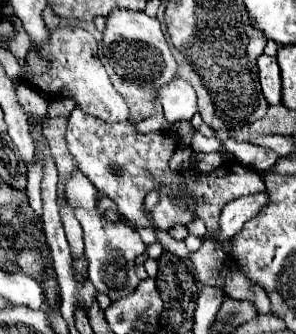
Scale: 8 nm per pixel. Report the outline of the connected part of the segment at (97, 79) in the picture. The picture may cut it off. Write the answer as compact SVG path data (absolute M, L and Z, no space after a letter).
M67 26L67 28L51 32L49 56L53 58L53 74L49 74L49 92L75 98L79 106L85 106L89 114L105 120L107 124L117 124L117 122L129 124L131 122L129 106L121 98L121 94L111 86L109 76L97 58L97 42L87 30L79 26L75 28Z

